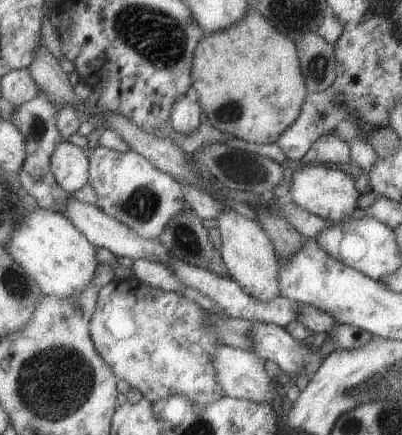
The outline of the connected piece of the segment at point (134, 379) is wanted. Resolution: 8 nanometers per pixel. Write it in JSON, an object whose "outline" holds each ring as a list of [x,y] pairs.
{"outline":[[[135,277],[127,279],[114,279],[106,283],[97,291],[97,297],[93,315],[89,322],[89,337],[93,342],[93,347],[97,355],[105,361],[105,365],[111,369],[111,373],[121,381],[125,381],[130,388],[137,389],[143,398],[147,401],[157,401],[163,397],[171,397],[171,395],[185,395],[189,401],[193,401],[195,405],[207,405],[213,403],[217,399],[224,396],[223,389],[219,387],[217,379],[215,379],[215,369],[211,367],[211,355],[215,353],[215,346],[221,345],[220,340],[215,336],[215,331],[209,327],[207,323],[207,310],[202,309],[197,303],[187,297],[181,295],[180,292],[167,292],[157,286],[147,285],[145,282],[137,280]]]}

